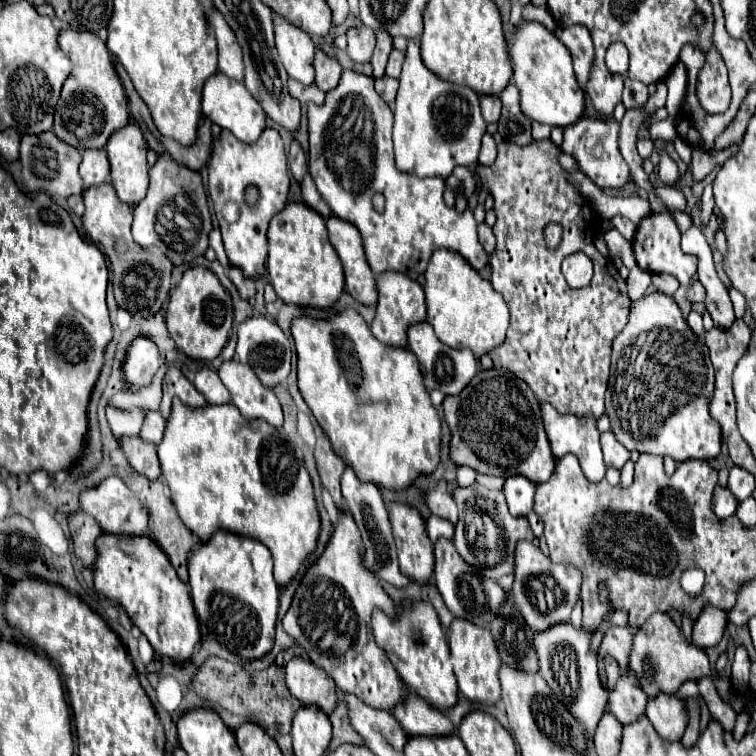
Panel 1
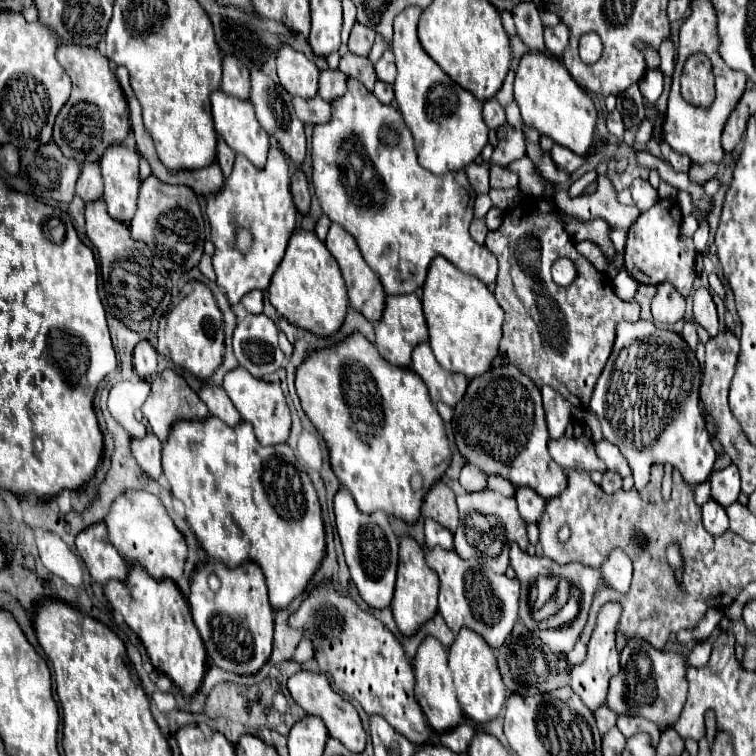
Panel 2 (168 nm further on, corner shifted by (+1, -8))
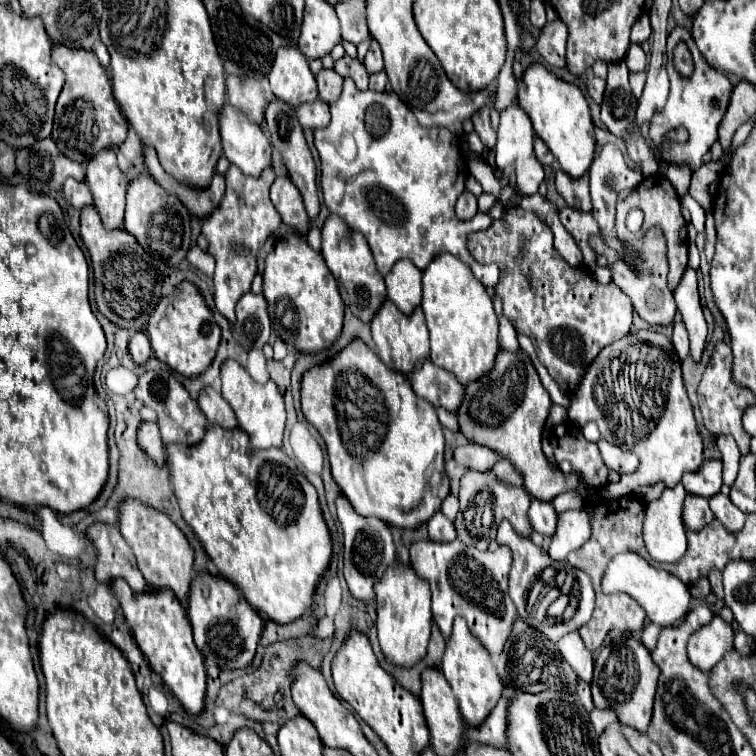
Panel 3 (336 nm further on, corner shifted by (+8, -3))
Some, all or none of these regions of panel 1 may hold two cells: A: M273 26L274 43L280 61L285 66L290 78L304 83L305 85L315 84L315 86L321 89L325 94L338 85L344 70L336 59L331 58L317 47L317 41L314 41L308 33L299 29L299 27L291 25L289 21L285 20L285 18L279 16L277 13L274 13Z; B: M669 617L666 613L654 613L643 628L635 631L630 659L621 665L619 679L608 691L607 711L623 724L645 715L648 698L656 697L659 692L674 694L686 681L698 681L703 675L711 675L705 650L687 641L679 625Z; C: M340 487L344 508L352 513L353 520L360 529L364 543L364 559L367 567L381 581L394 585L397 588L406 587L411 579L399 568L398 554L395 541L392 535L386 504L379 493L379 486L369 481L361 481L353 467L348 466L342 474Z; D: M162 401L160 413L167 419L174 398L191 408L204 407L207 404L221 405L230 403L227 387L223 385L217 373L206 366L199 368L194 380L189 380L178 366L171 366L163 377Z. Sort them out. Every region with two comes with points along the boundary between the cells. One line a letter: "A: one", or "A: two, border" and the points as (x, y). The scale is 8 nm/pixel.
A: two, border (317, 47), (312, 62), (314, 83)
B: two, border (626, 663), (636, 674), (641, 688), (648, 697)
C: one
D: two, border (193, 381), (195, 388), (208, 403)

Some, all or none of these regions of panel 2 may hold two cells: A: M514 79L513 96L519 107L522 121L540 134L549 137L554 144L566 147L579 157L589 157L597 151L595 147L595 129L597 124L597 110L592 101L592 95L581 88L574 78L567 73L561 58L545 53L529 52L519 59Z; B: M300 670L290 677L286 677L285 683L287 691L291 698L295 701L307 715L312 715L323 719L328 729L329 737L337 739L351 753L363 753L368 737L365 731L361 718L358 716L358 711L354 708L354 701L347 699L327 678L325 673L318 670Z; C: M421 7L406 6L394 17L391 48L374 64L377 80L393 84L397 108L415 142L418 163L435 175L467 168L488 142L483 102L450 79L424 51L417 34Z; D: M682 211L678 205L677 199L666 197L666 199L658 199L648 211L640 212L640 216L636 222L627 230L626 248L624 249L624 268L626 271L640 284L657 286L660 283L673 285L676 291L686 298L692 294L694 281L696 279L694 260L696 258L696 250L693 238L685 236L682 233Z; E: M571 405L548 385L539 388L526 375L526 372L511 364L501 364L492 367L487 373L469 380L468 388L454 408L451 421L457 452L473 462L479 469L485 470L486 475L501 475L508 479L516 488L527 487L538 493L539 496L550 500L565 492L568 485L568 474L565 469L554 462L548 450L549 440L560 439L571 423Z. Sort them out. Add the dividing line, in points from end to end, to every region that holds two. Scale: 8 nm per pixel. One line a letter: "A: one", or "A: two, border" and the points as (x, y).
A: one
B: one
C: two, border (391, 49), (396, 69), (393, 84)
D: one
E: two, border (540, 388), (544, 414), (549, 439)

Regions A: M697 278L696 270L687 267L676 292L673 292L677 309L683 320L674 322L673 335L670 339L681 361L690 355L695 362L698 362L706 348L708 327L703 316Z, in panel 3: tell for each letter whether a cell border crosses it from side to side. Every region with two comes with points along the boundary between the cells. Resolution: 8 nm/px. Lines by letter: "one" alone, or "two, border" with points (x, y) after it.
A: two, border (682, 321), (689, 340), (690, 354)

